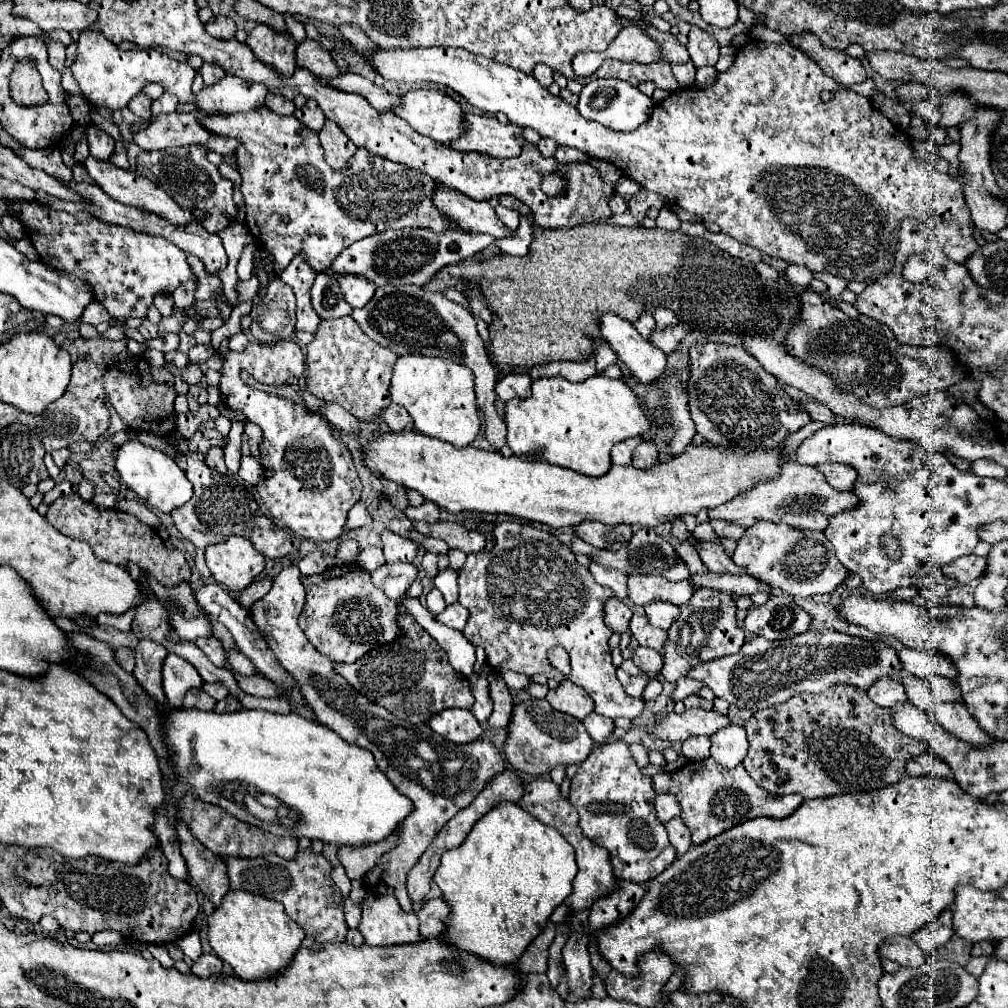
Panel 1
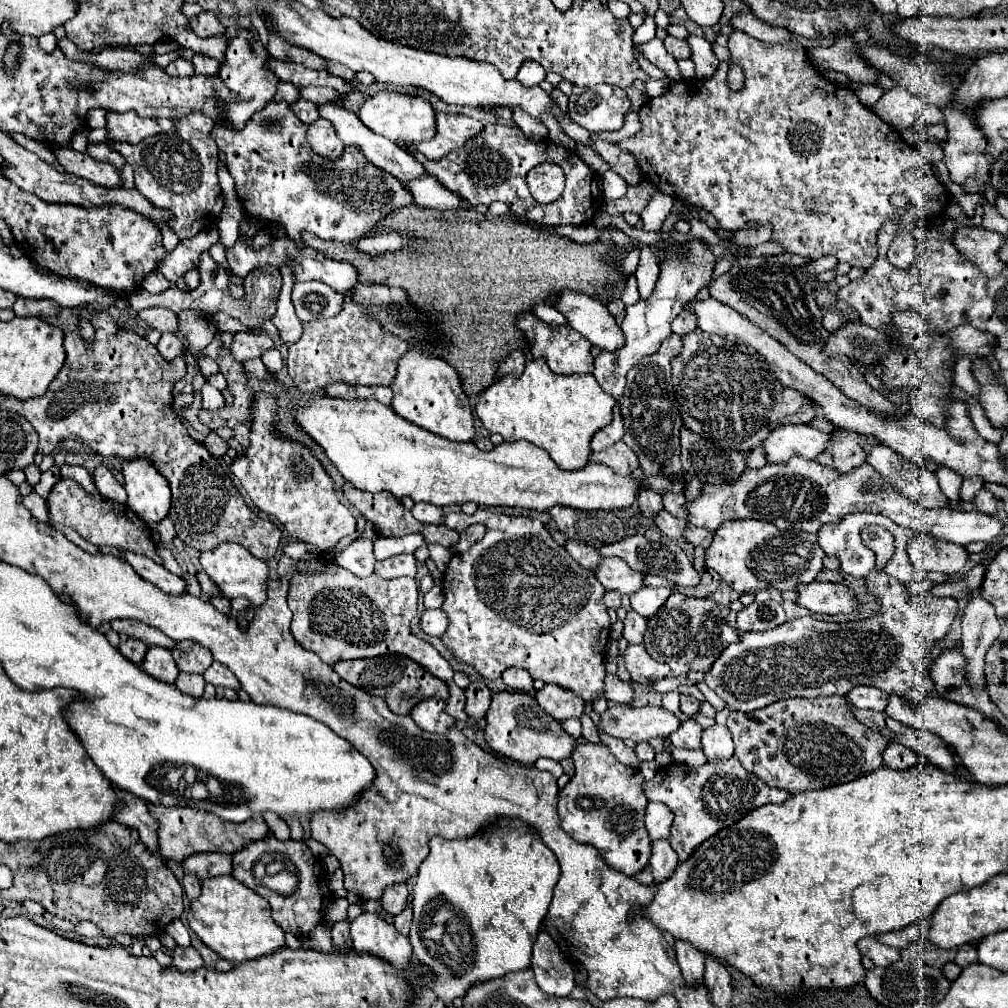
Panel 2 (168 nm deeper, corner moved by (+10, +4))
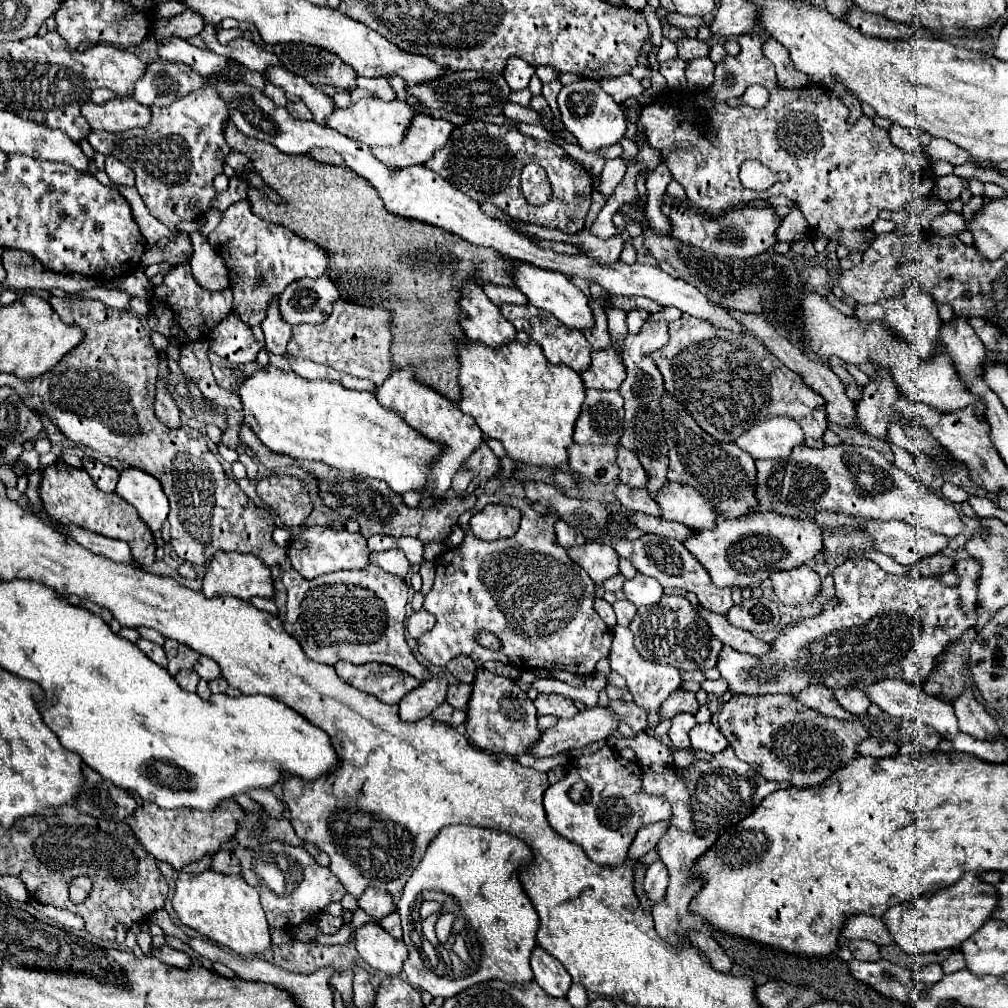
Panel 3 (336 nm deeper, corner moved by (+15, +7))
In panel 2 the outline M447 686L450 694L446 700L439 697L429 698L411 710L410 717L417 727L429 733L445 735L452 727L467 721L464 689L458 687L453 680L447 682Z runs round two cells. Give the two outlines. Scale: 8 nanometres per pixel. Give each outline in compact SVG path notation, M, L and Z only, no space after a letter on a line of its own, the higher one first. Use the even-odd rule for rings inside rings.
M455 681L447 682L449 687L449 697L446 699L445 711L456 720L457 724L463 724L468 719L466 707L466 695L464 689L458 687Z
M439 697L429 698L421 701L411 710L410 717L413 718L417 727L429 733L445 735L449 729L458 724L453 717L445 711L446 700Z

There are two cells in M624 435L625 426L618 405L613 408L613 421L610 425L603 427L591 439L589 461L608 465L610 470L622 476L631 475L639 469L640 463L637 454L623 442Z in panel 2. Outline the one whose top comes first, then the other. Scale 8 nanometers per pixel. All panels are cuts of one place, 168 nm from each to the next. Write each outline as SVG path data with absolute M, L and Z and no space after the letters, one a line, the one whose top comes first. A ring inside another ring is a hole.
M620 406L613 408L613 421L610 425L606 425L603 429L591 439L590 448L592 452L600 453L604 449L610 449L617 441L623 440L625 435L625 426L623 424L622 415L620 415Z
M623 440L617 441L610 449L604 449L600 453L591 452L589 461L608 465L610 470L622 476L631 475L640 467L637 454Z

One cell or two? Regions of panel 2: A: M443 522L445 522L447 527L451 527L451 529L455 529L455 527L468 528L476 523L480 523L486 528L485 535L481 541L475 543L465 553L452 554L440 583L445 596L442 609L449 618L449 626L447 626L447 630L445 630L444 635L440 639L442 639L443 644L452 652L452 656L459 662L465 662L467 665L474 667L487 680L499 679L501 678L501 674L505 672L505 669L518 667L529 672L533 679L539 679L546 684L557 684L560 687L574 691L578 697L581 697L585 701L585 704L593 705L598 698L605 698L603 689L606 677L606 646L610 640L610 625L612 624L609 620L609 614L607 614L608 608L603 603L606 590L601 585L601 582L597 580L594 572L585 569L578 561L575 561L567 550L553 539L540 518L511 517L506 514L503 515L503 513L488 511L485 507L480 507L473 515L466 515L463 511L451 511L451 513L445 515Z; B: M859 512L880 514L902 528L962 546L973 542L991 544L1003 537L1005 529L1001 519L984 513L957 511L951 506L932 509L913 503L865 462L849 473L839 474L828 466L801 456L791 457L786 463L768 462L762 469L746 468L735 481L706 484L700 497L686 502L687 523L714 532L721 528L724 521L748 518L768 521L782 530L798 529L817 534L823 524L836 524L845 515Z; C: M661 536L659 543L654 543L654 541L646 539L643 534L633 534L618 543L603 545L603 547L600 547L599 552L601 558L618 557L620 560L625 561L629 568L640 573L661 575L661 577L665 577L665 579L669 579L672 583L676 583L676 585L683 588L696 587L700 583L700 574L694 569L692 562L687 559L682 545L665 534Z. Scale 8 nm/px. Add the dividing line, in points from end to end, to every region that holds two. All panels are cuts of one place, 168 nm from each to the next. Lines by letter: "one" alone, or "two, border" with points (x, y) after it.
A: one
B: one
C: one

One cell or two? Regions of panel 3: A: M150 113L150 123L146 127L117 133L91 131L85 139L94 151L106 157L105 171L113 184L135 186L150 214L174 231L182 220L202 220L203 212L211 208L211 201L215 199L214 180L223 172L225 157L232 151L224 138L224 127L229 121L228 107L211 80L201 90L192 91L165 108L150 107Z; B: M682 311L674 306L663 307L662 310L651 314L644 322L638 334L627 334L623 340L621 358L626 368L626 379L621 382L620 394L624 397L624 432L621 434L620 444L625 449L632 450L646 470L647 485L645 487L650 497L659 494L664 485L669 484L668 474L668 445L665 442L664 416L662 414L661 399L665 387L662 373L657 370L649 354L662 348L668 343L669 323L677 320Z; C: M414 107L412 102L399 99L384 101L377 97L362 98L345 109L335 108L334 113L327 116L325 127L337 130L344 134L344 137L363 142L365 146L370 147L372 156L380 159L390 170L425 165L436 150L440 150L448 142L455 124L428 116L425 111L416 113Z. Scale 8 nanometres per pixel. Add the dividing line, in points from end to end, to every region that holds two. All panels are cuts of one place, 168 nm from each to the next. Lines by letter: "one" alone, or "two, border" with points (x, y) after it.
A: two, border (106, 157), (111, 154), (125, 163), (133, 172), (135, 185)
B: one
C: two, border (417, 113), (410, 120), (403, 137), (397, 145), (372, 146), (370, 148)

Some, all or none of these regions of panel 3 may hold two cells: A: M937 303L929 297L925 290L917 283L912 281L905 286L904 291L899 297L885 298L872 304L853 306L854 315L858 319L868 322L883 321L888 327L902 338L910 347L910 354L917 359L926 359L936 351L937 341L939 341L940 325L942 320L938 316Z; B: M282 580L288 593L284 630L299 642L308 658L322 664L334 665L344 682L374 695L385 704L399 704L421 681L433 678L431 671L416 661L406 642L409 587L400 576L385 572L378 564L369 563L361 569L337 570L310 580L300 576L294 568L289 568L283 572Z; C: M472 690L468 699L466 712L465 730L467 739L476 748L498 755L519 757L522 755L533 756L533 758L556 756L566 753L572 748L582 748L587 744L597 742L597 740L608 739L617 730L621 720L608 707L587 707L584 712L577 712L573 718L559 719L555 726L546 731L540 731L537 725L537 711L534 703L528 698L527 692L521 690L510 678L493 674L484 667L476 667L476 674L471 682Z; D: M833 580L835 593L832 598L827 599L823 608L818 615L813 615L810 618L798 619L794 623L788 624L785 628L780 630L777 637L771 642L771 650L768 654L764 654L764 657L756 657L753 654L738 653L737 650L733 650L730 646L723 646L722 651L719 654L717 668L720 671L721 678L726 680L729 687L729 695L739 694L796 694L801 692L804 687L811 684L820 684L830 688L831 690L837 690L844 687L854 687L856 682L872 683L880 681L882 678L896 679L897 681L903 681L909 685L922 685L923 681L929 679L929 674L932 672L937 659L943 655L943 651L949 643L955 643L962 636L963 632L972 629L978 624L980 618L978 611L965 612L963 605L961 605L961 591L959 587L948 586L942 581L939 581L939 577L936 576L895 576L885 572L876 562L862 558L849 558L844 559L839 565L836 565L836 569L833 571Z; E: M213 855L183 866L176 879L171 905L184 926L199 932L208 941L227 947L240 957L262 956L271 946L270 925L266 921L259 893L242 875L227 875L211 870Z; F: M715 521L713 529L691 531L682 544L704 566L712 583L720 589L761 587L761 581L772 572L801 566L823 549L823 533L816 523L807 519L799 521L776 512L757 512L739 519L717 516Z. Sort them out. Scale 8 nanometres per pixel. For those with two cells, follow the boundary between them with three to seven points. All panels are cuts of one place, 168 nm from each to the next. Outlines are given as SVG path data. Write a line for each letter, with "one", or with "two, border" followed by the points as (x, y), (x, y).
A: one
B: two, border (334, 665), (339, 660), (354, 664), (385, 663), (421, 680)
C: two, border (541, 731), (538, 739), (526, 753)
D: one
E: two, border (210, 869), (204, 869), (199, 873), (181, 871)
F: one

